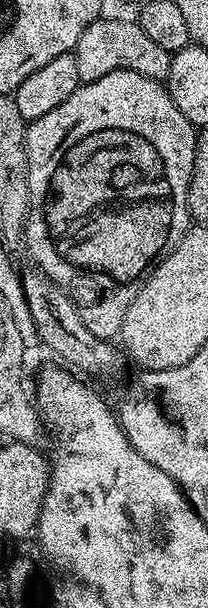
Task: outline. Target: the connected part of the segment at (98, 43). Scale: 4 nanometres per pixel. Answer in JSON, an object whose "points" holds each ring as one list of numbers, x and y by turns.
{"points":[[102,16,93,21,87,31,83,31,73,54,75,64,79,67,79,79,83,83,103,79,103,75,111,75,111,71,120,69,135,71,147,79,159,82,164,82,169,75,171,54,163,51,159,43,154,43,136,20,120,21,117,17]]}

